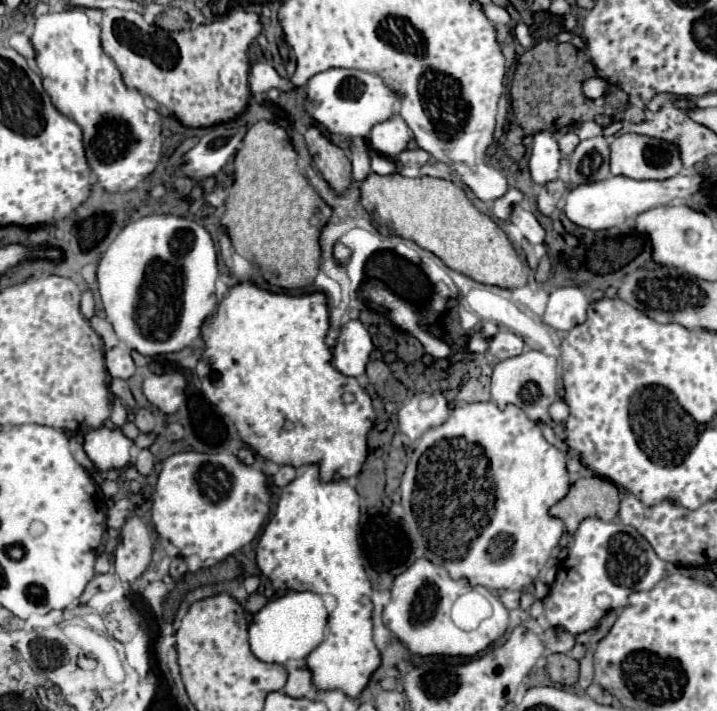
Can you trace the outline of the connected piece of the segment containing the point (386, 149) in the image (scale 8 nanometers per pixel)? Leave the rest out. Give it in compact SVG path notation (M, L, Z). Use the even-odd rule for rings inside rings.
M395 115L389 121L383 121L381 125L375 125L369 137L371 147L385 157L397 159L401 151L405 151L405 147L409 145L411 135L409 135L409 127L407 123Z

